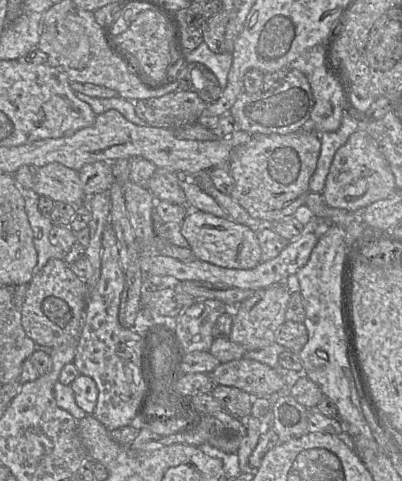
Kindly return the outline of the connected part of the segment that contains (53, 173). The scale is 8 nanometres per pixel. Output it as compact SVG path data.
M50 163L38 169L32 190L39 196L79 207L87 202L79 173L61 163Z

